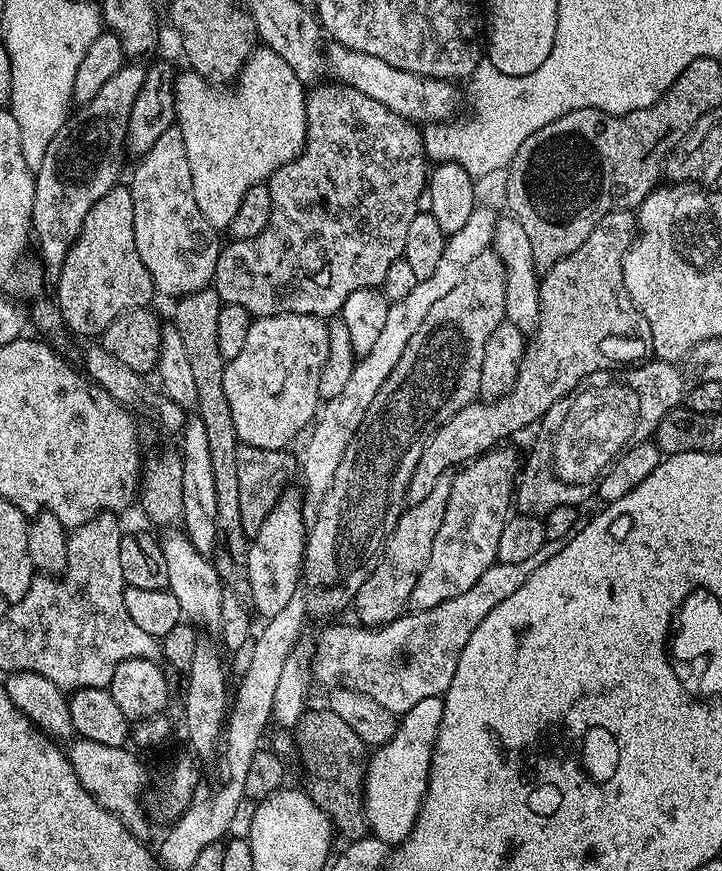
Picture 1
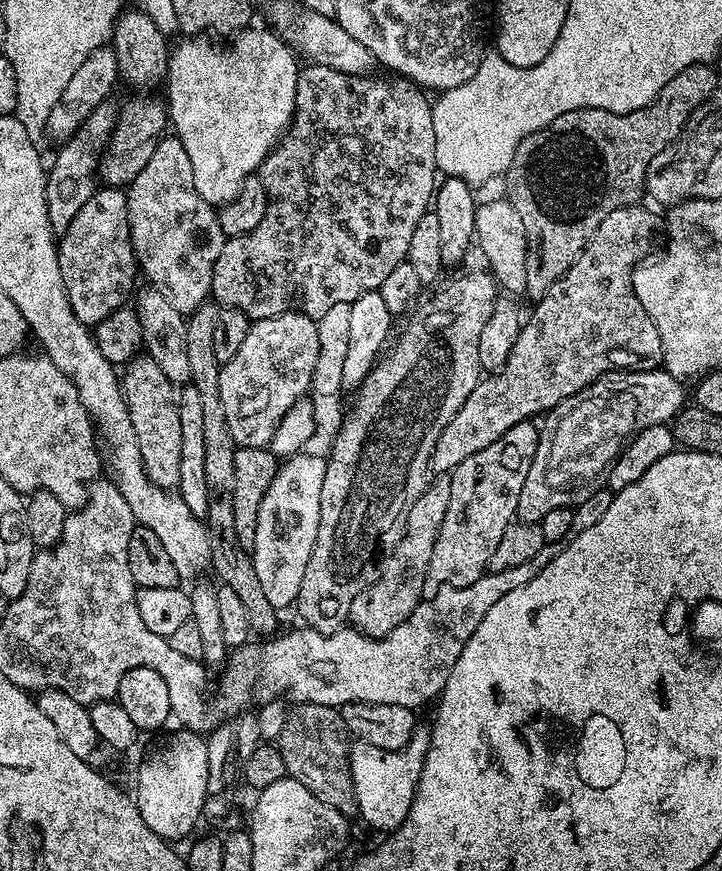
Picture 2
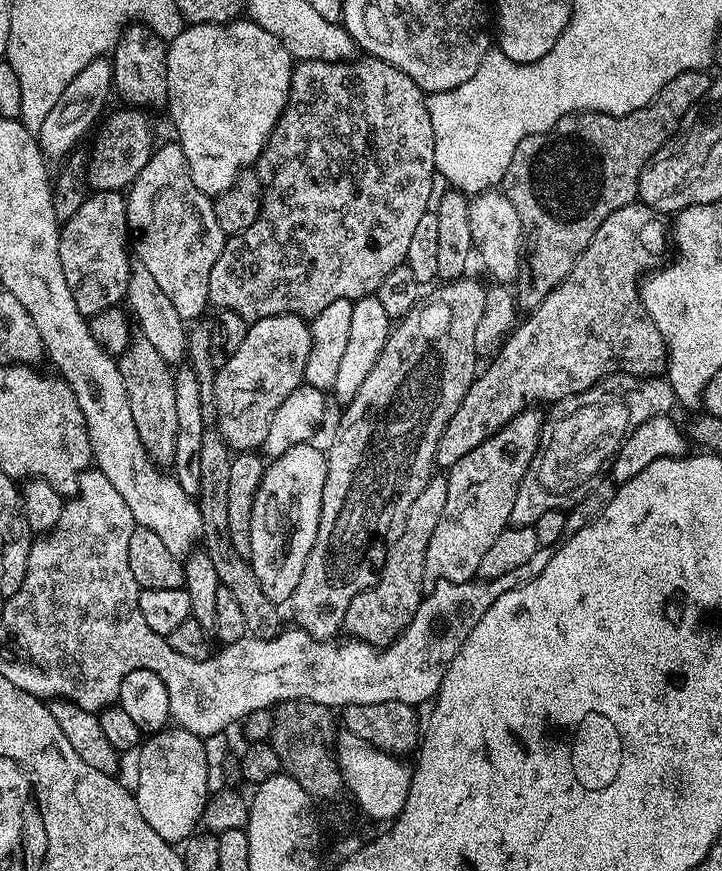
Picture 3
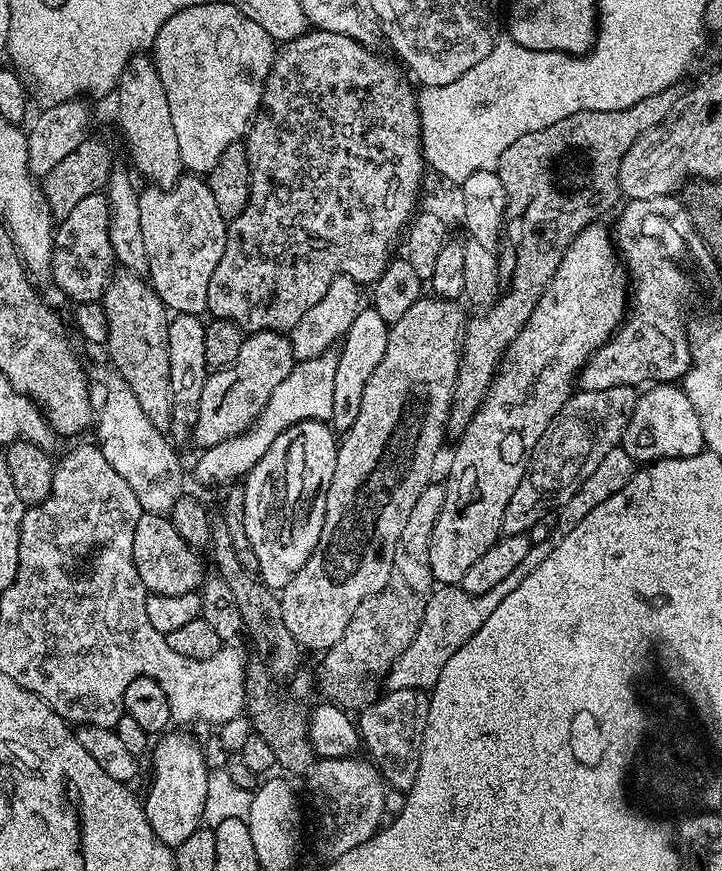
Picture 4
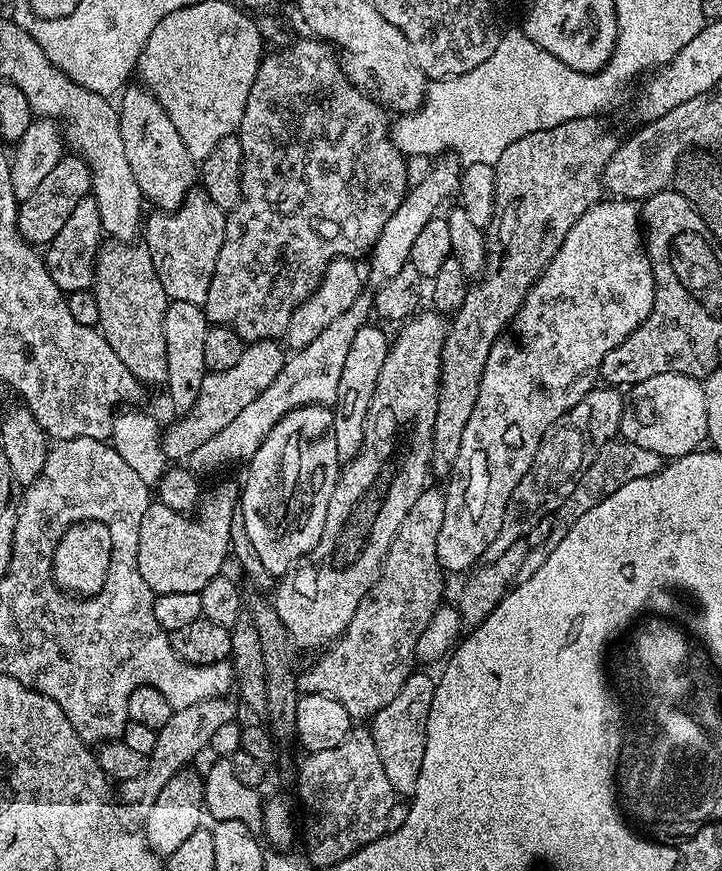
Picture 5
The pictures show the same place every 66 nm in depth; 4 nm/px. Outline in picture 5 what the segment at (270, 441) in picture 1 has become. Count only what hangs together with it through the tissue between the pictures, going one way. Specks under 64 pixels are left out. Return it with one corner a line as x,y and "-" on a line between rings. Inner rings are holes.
257,340
249,343
241,360
231,370
208,372
205,375
198,402
194,402
192,409
176,418
163,433
164,454
169,461
187,461
188,456
198,450
198,446
203,446
210,438
214,438
214,434
218,434
218,430
234,422
234,418
246,406
250,406
250,402
254,402
254,398
258,398
258,394
262,394
262,390
266,390
266,386
270,386
274,378
278,378
278,370
282,370
286,359
285,349
280,349
278,345
276,340

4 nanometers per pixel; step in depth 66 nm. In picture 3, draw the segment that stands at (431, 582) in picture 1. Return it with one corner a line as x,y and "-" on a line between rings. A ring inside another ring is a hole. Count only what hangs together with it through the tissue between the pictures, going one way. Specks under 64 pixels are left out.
520,422
501,424
491,435
473,446
447,473
446,510
442,510
442,518
438,518
434,534
430,534
430,546
426,546
425,581
449,580
465,584
473,579
486,550
490,550
492,543
498,539
498,534
502,534
502,530
509,527
508,519
510,510
514,507
514,498
518,494
518,486
540,441
540,428
537,425
516,423

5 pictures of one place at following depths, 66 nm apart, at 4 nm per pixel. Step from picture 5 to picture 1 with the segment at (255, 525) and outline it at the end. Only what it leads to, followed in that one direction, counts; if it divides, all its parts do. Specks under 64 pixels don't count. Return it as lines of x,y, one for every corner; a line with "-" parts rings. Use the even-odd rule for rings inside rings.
285,491
274,506
274,510
266,514
262,530
258,530
258,534
251,537
248,546
250,604
255,615
261,616
265,621
274,618
274,614
281,612
290,603
290,598
298,594
298,587
302,582
306,520
304,524
304,512
300,509
301,493
292,491

